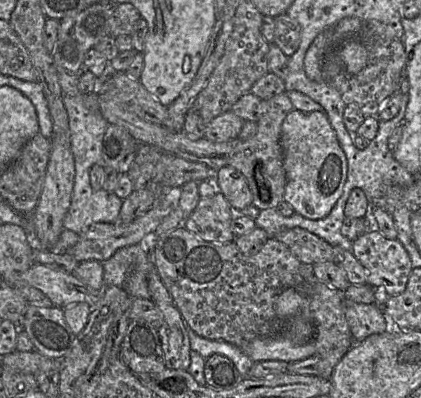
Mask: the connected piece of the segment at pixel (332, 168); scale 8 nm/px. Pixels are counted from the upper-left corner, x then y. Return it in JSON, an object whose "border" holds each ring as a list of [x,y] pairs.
{"border":[[[290,111],[281,126],[280,145],[286,174],[284,201],[305,218],[325,218],[342,195],[347,179],[347,158],[327,113]]]}

